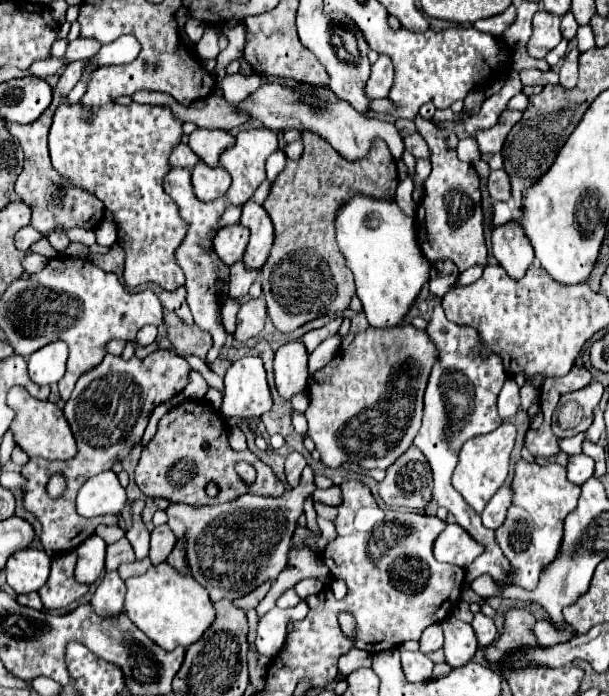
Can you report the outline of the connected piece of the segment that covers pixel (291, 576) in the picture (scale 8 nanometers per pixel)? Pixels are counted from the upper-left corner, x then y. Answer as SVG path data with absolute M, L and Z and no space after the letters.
M306 547L296 549L296 551L292 549L288 555L288 569L284 569L278 575L278 579L272 583L272 589L268 591L268 595L258 603L258 607L256 607L258 615L262 617L266 611L270 611L284 591L288 591L290 587L294 587L298 581L302 581L306 577L316 577L322 583L330 581L328 567L324 563L320 563L320 559L312 557L312 553Z

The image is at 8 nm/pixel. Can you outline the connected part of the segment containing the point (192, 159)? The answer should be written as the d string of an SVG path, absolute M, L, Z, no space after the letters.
M180 143L172 155L170 155L170 165L172 167L186 167L186 169L194 169L194 165L200 161L200 157L184 143Z

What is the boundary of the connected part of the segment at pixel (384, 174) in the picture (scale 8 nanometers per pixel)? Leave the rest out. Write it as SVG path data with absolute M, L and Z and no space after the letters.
M304 133L304 153L300 161L288 161L286 169L272 183L264 209L274 223L274 245L262 267L262 289L268 315L276 329L288 333L300 325L346 311L356 295L354 275L346 267L336 243L336 213L354 195L392 201L398 187L396 161L386 143L378 141L370 155L360 161L346 161L320 135Z

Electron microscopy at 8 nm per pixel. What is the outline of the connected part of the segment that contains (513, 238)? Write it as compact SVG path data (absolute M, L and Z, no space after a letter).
M508 221L506 225L494 227L492 253L506 269L506 273L510 273L514 279L524 277L526 269L534 261L534 249L516 221Z

